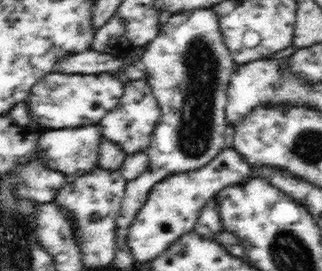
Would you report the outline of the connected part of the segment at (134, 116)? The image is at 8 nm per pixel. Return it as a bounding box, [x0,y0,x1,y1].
[99,79,161,154]

